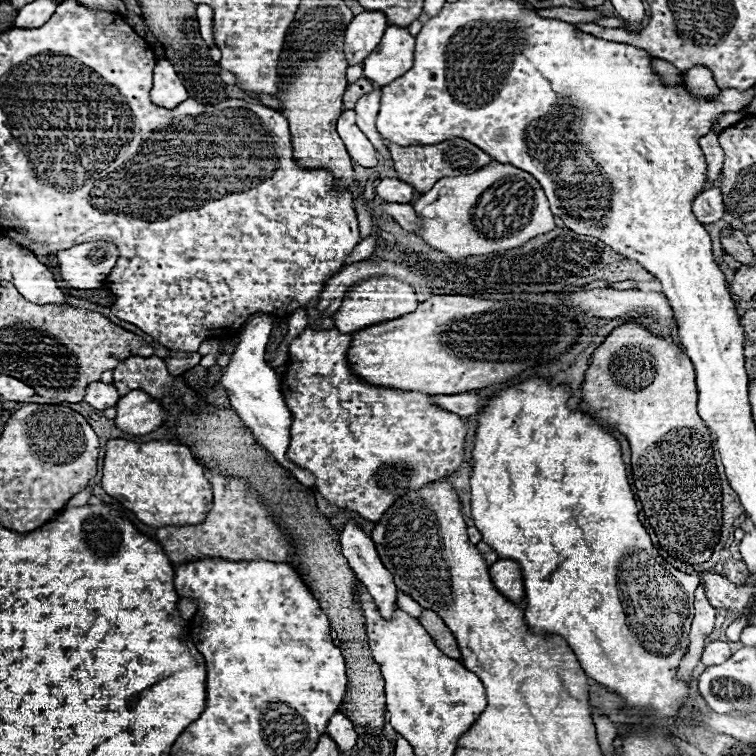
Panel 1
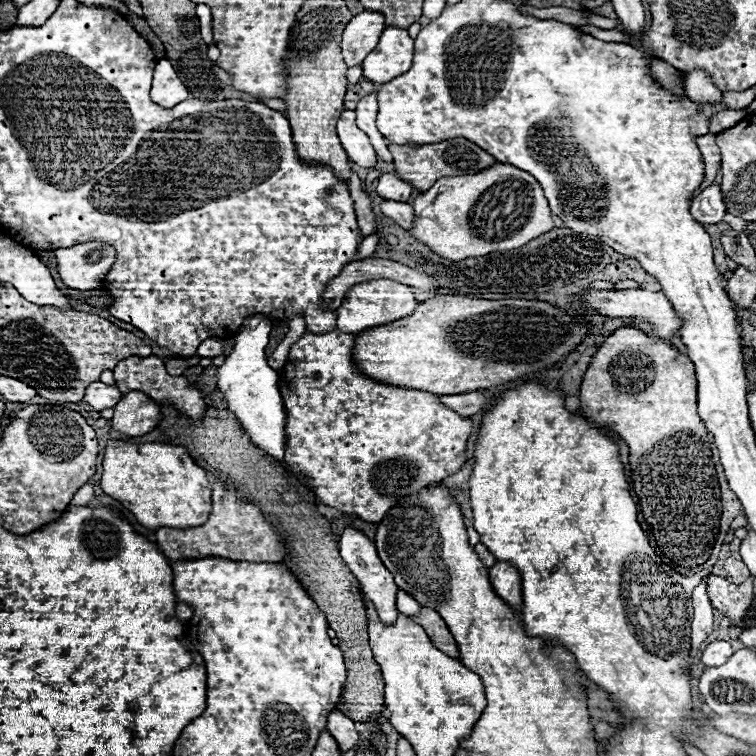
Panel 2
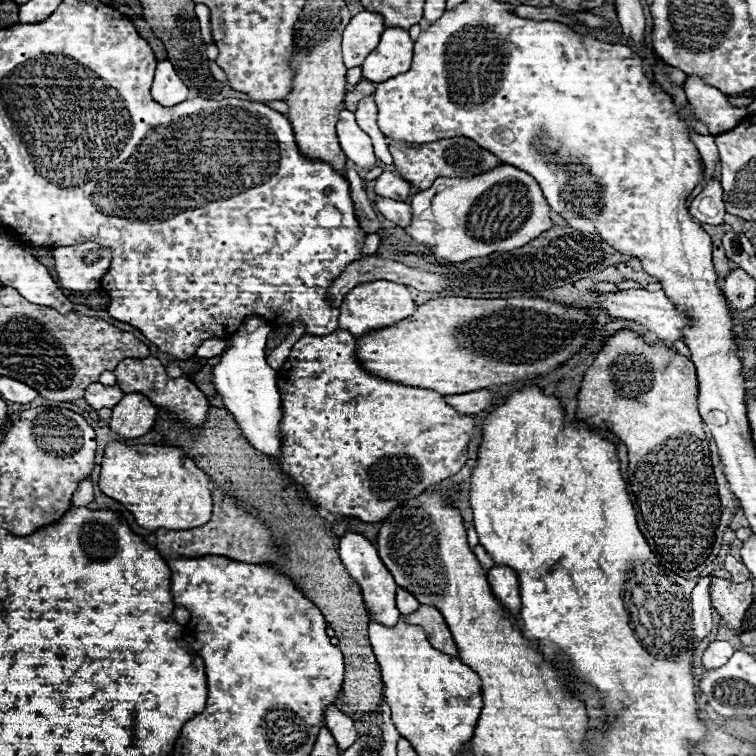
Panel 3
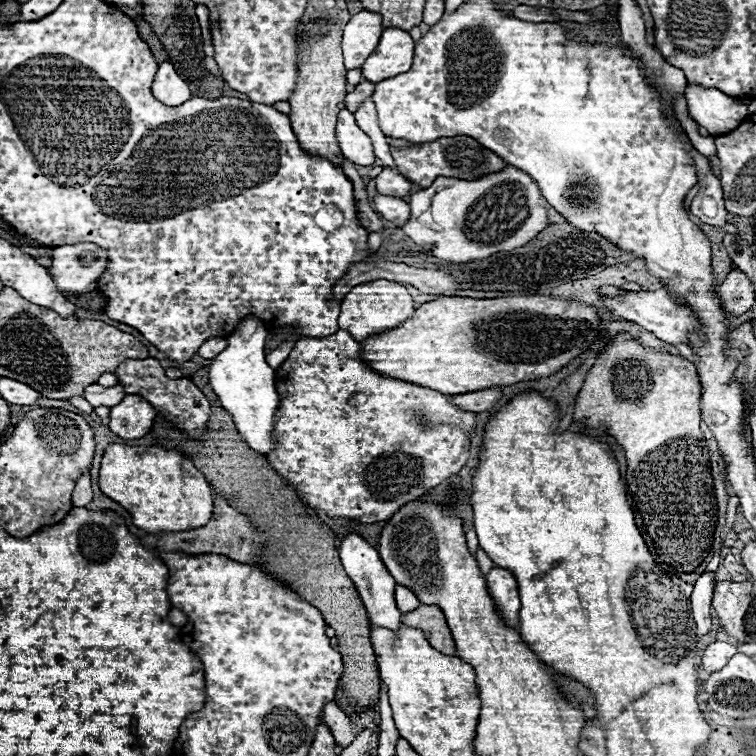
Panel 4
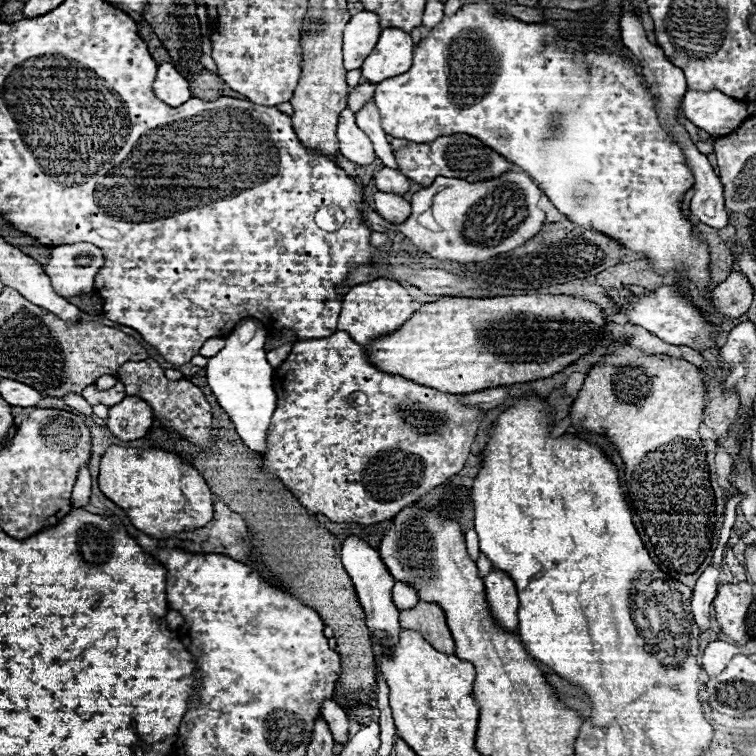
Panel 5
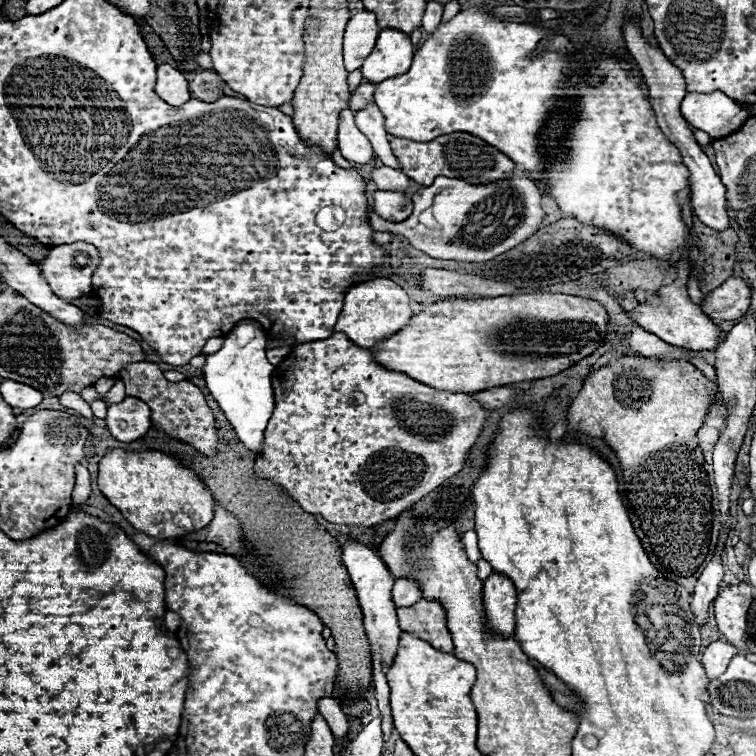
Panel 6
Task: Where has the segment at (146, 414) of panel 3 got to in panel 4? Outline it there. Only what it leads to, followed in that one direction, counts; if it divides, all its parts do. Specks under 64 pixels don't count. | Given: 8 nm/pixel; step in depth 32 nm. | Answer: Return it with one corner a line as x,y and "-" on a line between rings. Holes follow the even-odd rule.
126,394
124,400
110,408
108,428
122,440
136,440
148,434
156,418
156,410
142,396

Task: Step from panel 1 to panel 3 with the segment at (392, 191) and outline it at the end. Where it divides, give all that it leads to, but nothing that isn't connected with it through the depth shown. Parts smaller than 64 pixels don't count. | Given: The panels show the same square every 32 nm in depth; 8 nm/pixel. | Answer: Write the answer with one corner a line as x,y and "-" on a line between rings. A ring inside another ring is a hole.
386,170
376,178
376,192
380,196
390,196
394,200
406,200
410,196
410,188
412,184
404,180
402,176
398,176
396,172

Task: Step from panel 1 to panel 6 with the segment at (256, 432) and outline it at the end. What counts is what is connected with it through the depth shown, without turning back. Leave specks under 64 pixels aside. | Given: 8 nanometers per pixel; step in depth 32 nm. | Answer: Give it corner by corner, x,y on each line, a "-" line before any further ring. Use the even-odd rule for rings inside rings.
262,328
256,330
256,338
244,348
240,348
236,344
236,336
230,334
224,338
224,346
218,352
206,354
206,364
202,366
206,388
218,402
220,410
226,414
240,442
254,452
262,448
264,430
274,410
274,394
270,382
274,366
268,362
264,350
266,350
266,332

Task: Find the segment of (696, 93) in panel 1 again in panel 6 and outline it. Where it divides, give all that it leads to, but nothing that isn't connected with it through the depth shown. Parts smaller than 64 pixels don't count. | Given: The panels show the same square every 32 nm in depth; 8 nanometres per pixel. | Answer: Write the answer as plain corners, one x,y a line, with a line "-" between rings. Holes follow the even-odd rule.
688,92
682,100
682,114
696,130
704,130
712,140
730,136
750,118
746,106
734,102
722,92

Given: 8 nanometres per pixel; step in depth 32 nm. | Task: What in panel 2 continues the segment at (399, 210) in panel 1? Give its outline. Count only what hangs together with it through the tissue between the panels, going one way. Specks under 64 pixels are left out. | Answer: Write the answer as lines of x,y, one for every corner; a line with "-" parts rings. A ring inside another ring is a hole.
382,200
380,202
380,210
386,218
394,220
398,226
402,228
412,228
414,224
414,210
410,204
406,202
394,202
394,200

